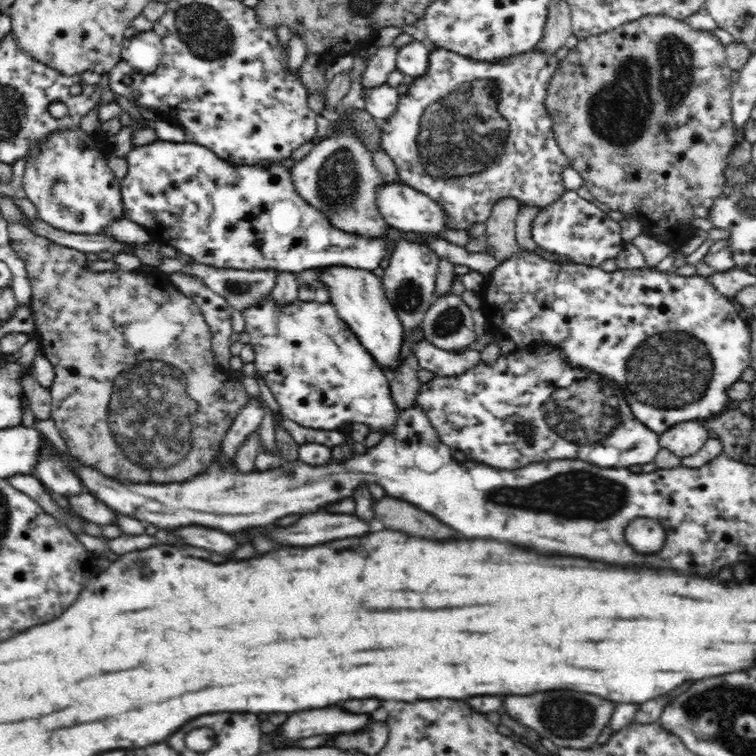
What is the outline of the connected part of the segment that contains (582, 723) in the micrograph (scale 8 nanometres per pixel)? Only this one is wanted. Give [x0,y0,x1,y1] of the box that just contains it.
[504,690,614,749]

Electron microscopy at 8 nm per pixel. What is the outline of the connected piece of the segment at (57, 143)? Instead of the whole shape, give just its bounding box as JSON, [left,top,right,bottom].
[21,128,123,234]

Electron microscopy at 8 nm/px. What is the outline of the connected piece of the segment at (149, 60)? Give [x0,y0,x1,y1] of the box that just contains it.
[121,31,165,75]

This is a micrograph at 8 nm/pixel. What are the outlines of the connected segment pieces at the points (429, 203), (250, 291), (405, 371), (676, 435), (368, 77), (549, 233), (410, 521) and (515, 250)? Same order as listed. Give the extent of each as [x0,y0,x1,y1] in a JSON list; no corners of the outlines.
[[377,184,447,235],[158,258,277,313],[390,352,421,410],[660,421,708,459],[361,45,398,90],[532,190,625,267],[372,495,458,540],[486,197,522,263]]

